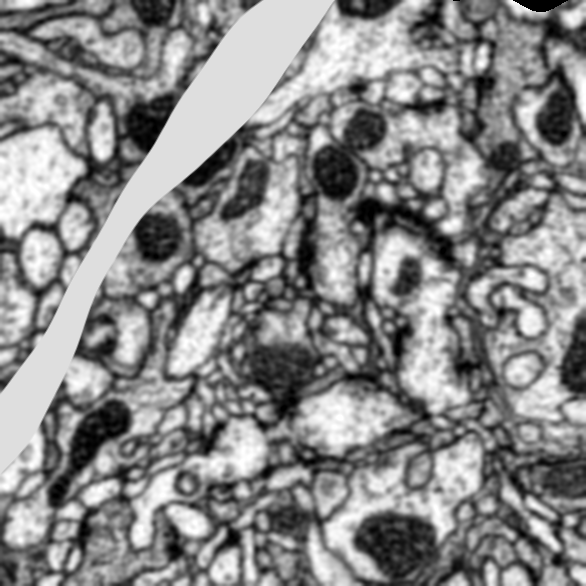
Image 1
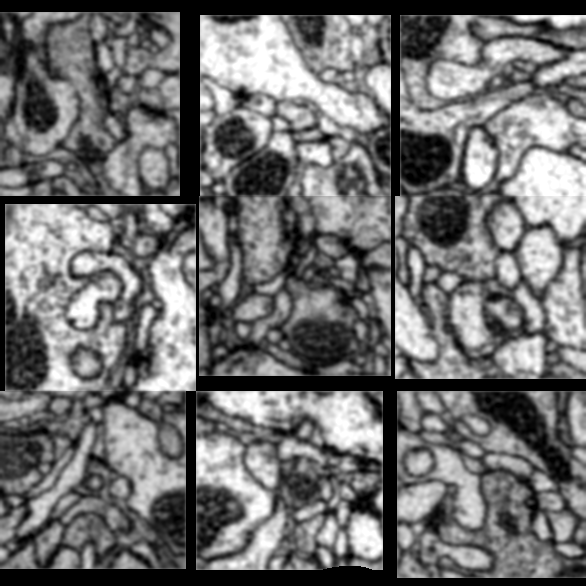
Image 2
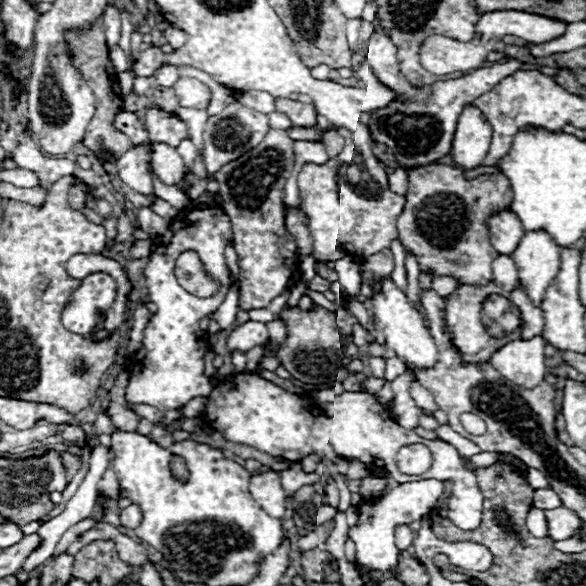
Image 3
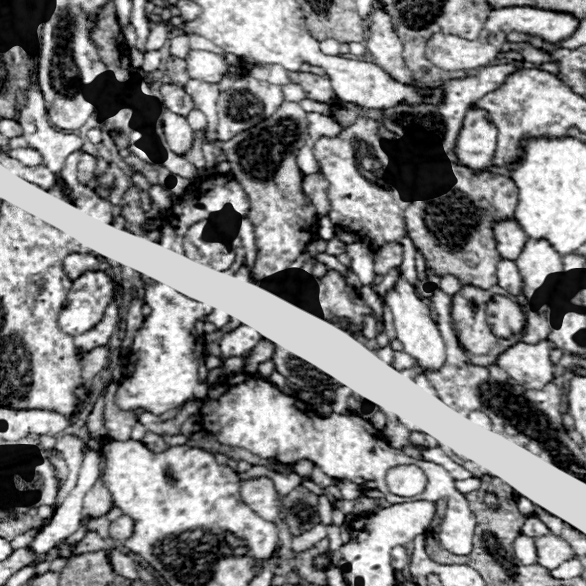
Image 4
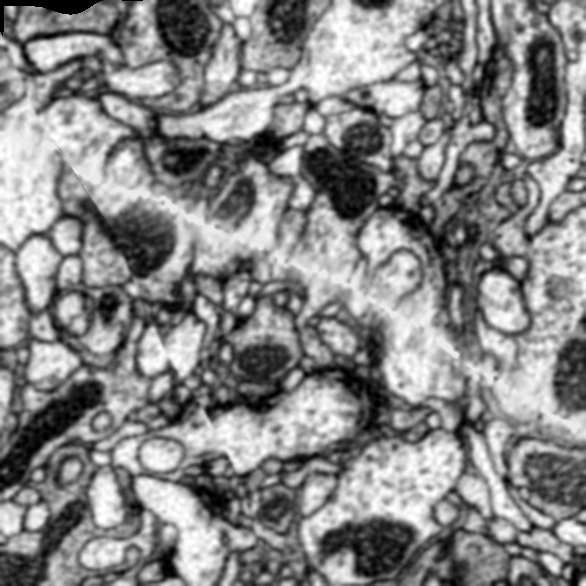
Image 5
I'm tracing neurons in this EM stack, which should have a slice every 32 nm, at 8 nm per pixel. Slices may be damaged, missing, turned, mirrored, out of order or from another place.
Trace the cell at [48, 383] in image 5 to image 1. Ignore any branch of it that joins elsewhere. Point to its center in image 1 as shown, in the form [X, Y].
[82, 382]

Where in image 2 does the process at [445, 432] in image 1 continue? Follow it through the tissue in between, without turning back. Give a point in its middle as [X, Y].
[149, 409]

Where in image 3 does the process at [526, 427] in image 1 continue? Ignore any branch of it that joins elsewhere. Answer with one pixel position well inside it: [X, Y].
[73, 434]

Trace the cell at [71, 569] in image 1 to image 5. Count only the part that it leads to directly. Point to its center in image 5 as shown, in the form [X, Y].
[36, 517]

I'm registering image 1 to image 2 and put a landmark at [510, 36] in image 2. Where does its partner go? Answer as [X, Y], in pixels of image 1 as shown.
[73, 13]

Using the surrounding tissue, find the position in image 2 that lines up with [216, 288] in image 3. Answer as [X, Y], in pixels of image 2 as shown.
[220, 262]

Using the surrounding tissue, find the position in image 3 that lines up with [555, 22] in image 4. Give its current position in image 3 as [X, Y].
[548, 24]

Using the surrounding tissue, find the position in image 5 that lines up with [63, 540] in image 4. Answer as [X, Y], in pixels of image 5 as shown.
[505, 522]

